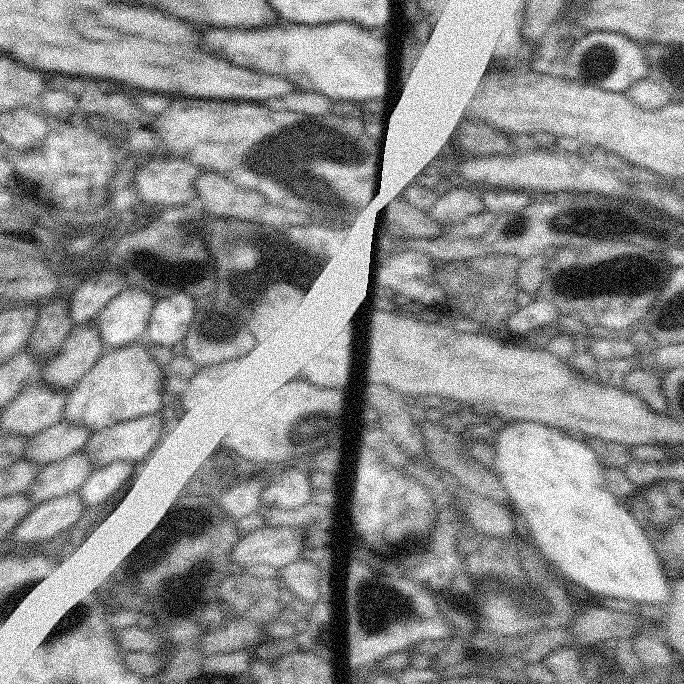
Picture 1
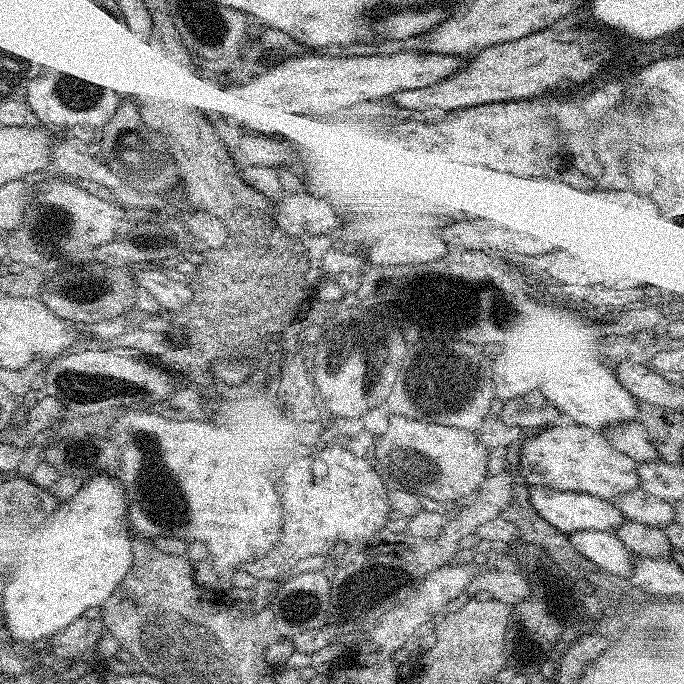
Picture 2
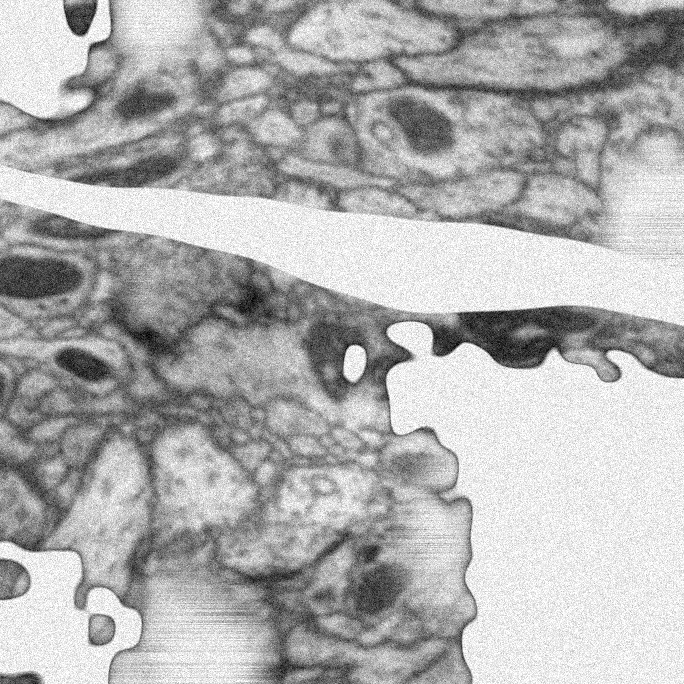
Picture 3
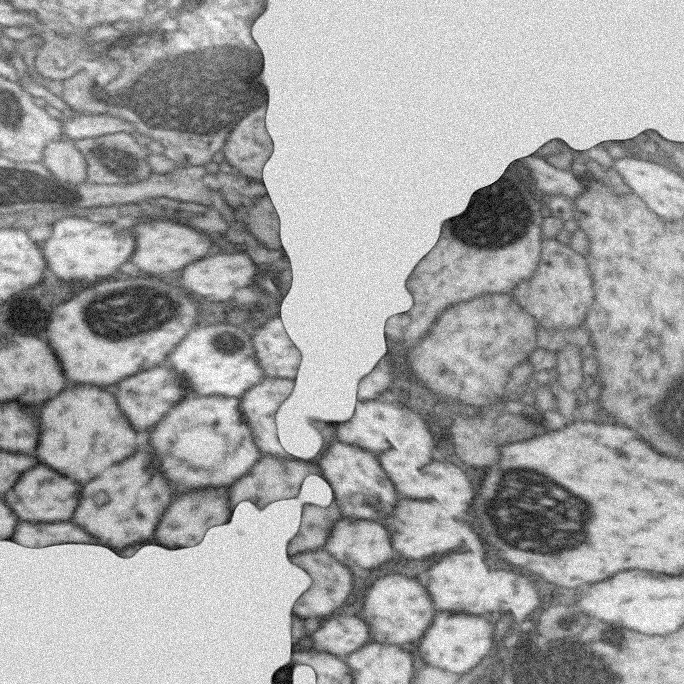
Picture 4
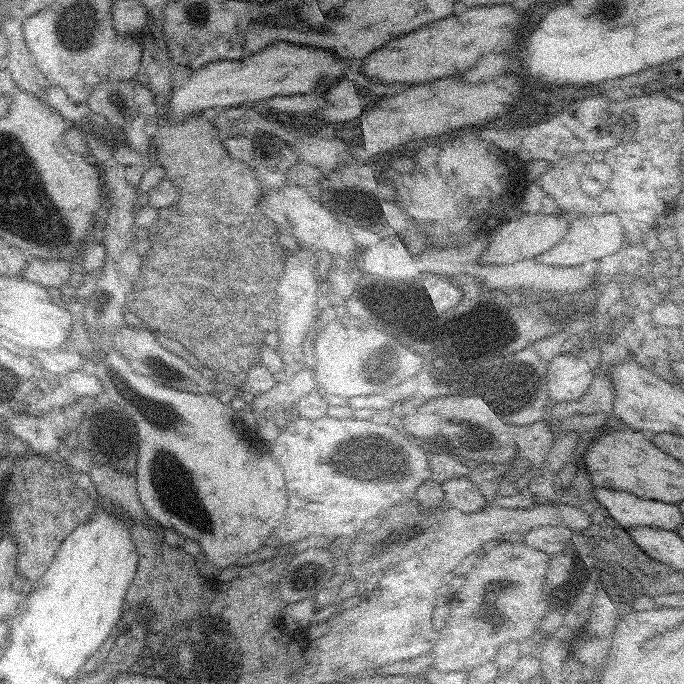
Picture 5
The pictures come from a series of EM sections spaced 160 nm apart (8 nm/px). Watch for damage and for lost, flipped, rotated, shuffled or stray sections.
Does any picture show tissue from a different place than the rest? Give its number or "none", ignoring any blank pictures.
4

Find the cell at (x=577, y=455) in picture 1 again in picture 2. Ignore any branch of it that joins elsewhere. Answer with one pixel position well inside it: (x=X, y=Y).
(x=71, y=563)

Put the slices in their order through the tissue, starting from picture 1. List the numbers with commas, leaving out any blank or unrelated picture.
1, 3, 2, 5

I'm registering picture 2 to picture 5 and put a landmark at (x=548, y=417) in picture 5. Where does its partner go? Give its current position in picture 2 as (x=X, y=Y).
(x=504, y=427)

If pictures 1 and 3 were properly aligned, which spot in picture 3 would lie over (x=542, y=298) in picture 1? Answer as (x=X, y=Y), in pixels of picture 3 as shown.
(x=106, y=291)

